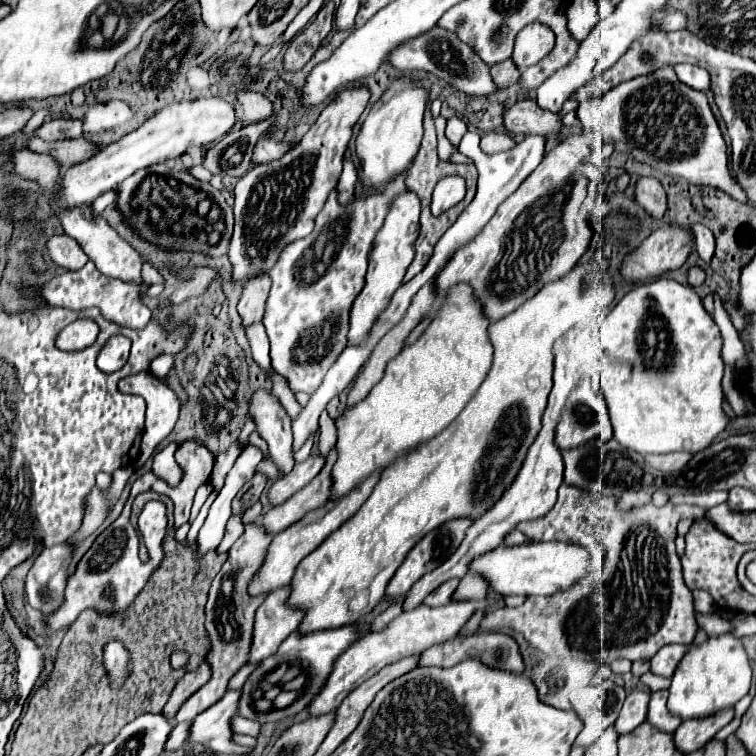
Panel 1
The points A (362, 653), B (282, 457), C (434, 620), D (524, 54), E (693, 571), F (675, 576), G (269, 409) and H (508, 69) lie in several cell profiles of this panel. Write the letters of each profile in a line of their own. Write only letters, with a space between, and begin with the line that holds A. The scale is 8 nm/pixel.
A C
B G
D
E
F
H

